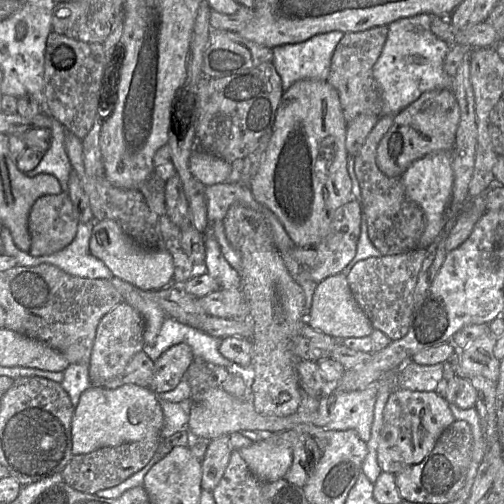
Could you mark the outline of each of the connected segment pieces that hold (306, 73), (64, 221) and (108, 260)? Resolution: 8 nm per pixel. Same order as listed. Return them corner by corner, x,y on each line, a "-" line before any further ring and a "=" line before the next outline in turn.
332,31
301,43
273,48
272,64
281,78
284,92
299,80
326,81
332,55
344,34
=
68,192
44,195
33,204
28,219
32,256
54,254
75,238
79,225
=
114,220
95,221
89,250
94,257
107,266
114,277
141,290
154,291
172,284
174,263
171,254
165,250
147,249
140,246

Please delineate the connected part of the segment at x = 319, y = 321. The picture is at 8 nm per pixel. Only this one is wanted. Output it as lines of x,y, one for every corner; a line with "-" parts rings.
342,274
329,276
317,283
307,314
308,325
338,340
370,336
374,328
352,295
348,281

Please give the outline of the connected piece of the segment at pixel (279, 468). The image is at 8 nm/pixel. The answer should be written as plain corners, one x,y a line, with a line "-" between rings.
270,439
255,441
238,451
252,474
265,482
284,478
292,463
290,448

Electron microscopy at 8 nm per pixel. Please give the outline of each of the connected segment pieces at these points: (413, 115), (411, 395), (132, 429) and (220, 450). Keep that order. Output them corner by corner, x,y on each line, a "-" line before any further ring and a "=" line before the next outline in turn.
451,88
436,89
422,94
403,110
394,115
394,120
377,147
376,164
388,177
401,177
406,169
417,159
436,152
451,152
460,121
460,109
=
393,390
384,408
378,440
377,461
382,471
396,475
407,466
420,463
441,433
456,420
449,404
435,391
=
125,384
115,389
91,386
81,394
74,409
71,422
72,453
73,455
86,454
101,447
117,446
123,443
158,437
163,424
164,416
159,396
151,388
136,384
=
229,435
210,440
201,463
201,488
212,491
219,483
230,458
232,447

